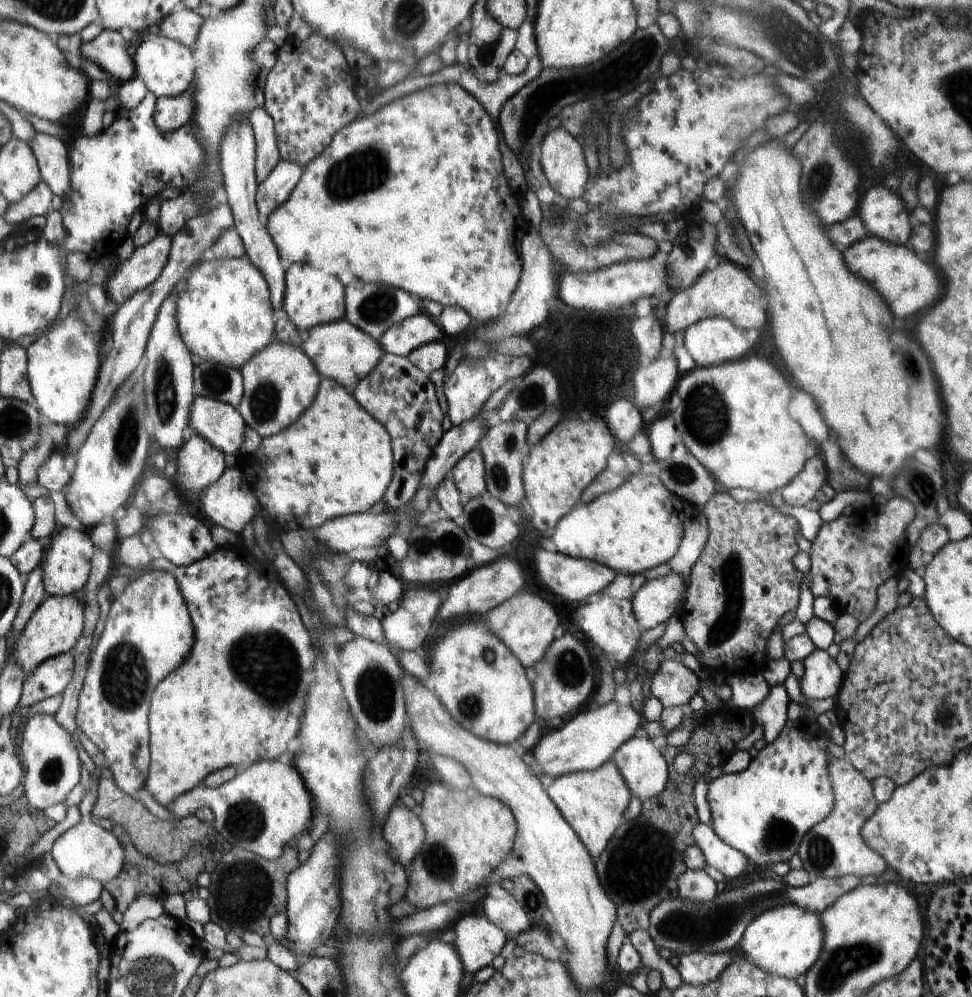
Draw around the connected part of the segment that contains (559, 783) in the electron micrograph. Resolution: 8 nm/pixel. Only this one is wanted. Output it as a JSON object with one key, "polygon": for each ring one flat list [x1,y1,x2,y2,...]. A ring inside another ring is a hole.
{"polygon":[[608,760,592,772,565,774,546,782,545,791,549,800,560,811,564,820,575,830,586,850,594,858,602,854,610,838,623,821,624,810,628,808,630,789,613,761]]}

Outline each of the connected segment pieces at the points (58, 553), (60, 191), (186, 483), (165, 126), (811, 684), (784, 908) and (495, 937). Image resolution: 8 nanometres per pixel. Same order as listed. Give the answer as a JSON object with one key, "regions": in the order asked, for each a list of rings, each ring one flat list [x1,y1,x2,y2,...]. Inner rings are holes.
{"regions":[[[62,527,51,538,42,564,42,580,45,591,50,596,65,597,74,595,87,583,91,573,91,560,95,553,89,534,85,530]],[[34,133,31,147,38,159,42,180,56,196,68,196,71,189,69,155,62,139,46,133]],[[201,435,190,436,191,439,184,441,180,446,178,458,175,462,177,471,175,473,175,482,177,484,176,492,181,495,188,504,199,504,203,493,228,469,224,463,224,453,209,443]],[[184,95,160,97,155,107,155,122,161,133,174,132,184,126,192,121,195,112,194,100]],[[816,649,803,660,801,694,816,700,836,697,845,674,824,649]],[[780,905,764,910,748,923,743,932,739,949,744,958,764,973,795,980,816,962,822,946,823,930,820,913,807,913,798,905]],[[461,915,456,921,449,937,461,960,464,974,468,972,474,976,480,969,492,965,492,960,496,958,508,941,508,934,494,926,486,917]]]}

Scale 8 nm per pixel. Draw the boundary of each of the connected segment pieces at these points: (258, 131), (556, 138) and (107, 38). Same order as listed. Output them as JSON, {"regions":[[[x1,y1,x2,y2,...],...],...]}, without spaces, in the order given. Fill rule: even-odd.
{"regions":[[[262,102,258,104,247,120,255,138,255,177,260,184,266,180,281,159,275,126]],[[558,128,548,131,540,147,542,170,552,190,568,200,581,198,589,172,580,142,568,131]],[[104,29,94,40,82,42,82,59,89,59,118,80,130,80,135,74,133,58,128,56,124,37,118,31]]]}

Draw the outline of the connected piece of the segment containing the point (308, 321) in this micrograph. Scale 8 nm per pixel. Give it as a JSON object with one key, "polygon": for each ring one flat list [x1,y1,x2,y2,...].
{"polygon":[[296,263,285,272,285,291,282,309,298,330,310,330,316,325,336,322,344,316,344,293,339,278,326,270]]}

